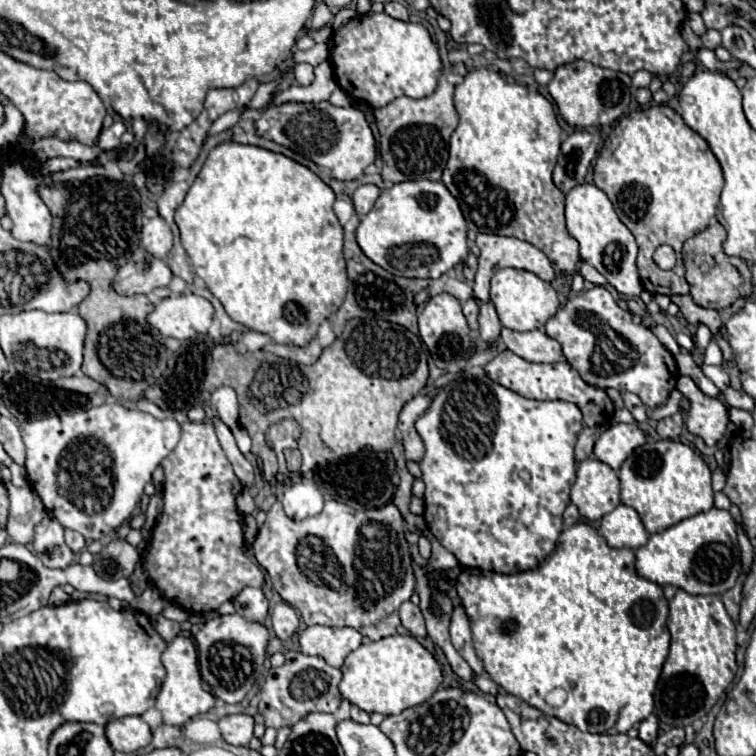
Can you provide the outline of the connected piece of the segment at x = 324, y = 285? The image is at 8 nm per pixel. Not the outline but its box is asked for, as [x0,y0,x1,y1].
[176,142,346,346]

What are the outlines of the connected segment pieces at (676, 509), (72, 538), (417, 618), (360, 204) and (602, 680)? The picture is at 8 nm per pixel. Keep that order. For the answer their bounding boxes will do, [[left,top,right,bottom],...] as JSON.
[[620,440,714,534],[66,530,86,554],[400,602,426,636],[352,184,380,218],[456,522,670,734]]

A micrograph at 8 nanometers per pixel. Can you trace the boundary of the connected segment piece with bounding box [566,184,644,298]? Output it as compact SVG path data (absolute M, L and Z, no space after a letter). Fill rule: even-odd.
M578 184L566 194L566 228L580 244L582 262L594 266L622 296L638 298L642 294L640 274L636 268L638 246L632 232L620 222L608 196L594 184Z

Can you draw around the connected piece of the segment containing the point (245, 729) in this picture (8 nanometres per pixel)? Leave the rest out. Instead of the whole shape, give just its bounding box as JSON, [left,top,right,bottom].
[220,714,254,746]

